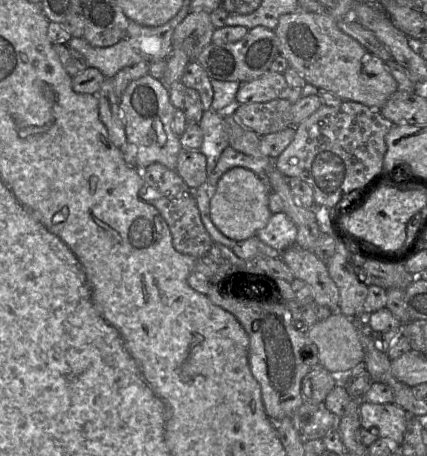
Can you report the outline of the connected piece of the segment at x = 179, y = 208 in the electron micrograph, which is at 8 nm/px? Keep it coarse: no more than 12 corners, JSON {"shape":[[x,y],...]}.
{"shape":[[175,170],[141,172],[139,198],[166,221],[173,247],[205,258],[213,240]]}

